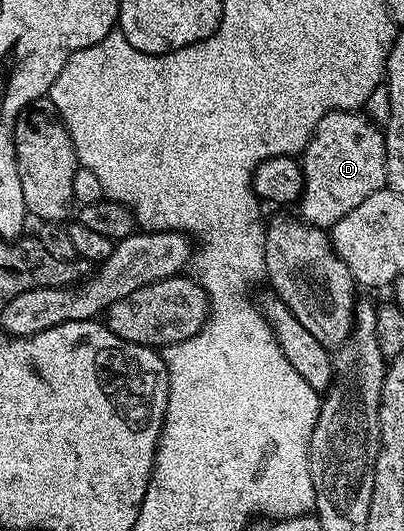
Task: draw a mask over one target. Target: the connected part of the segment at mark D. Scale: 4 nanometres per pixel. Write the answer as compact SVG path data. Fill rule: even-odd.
M359 110L327 111L318 121L312 139L302 152L304 188L298 198L299 218L316 227L331 228L350 209L362 205L375 191L385 190L386 145L384 132L375 127Z

